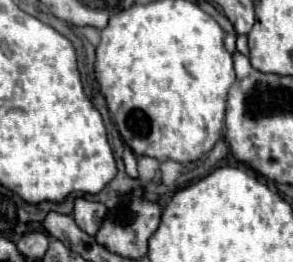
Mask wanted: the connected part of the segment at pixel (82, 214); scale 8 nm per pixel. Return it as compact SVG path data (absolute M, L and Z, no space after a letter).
M77 199L75 209L73 209L73 217L85 233L95 235L97 229L101 227L101 221L105 221L105 217L107 217L107 207L103 203Z

